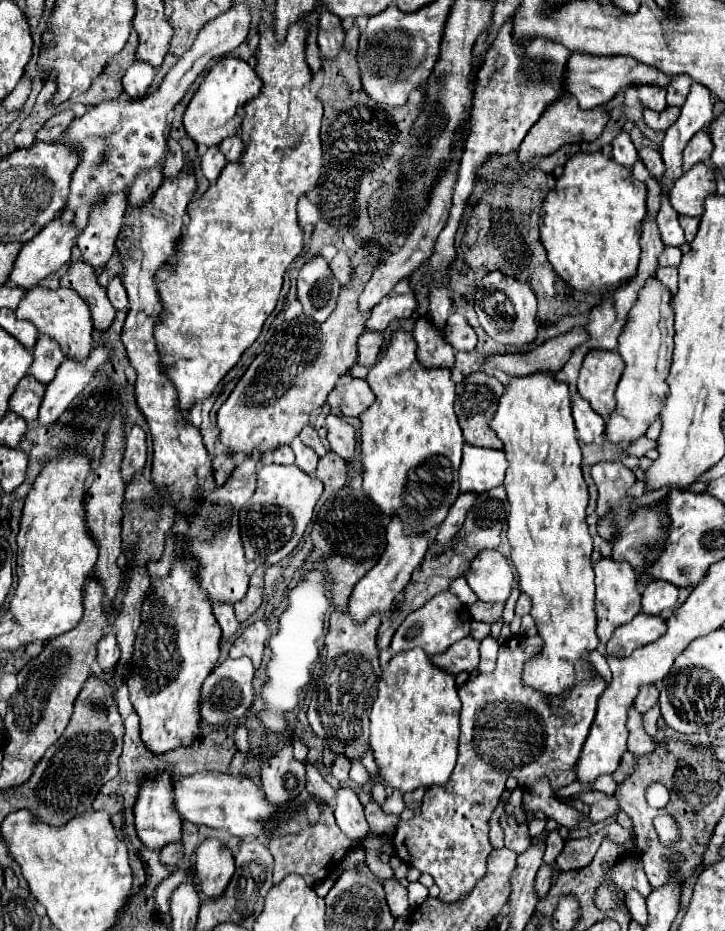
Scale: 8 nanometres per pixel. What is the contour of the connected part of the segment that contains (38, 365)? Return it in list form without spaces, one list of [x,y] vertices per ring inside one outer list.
[[[41,335],[35,349],[33,349],[33,365],[31,365],[31,375],[41,381],[43,385],[49,385],[55,379],[57,367],[65,361],[65,355],[61,353],[57,341],[53,341],[51,337]]]

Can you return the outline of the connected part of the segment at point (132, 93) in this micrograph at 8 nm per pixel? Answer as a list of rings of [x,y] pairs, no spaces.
[[[135,61],[135,63],[127,69],[127,73],[125,73],[125,77],[123,77],[123,91],[125,91],[131,99],[141,99],[141,97],[147,93],[149,85],[151,85],[151,81],[153,81],[153,77],[155,77],[155,73],[157,73],[157,69],[151,67],[149,63],[145,63],[145,61]]]

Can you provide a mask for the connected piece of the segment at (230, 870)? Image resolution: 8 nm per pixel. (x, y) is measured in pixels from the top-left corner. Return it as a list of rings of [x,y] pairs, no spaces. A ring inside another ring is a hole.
[[[205,839],[195,855],[195,871],[201,893],[207,899],[219,899],[235,873],[233,855],[219,839]]]

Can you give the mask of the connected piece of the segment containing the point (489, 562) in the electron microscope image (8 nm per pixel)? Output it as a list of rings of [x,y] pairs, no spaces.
[[[495,549],[479,553],[465,573],[469,587],[485,603],[505,603],[511,593],[513,577],[509,561]]]

